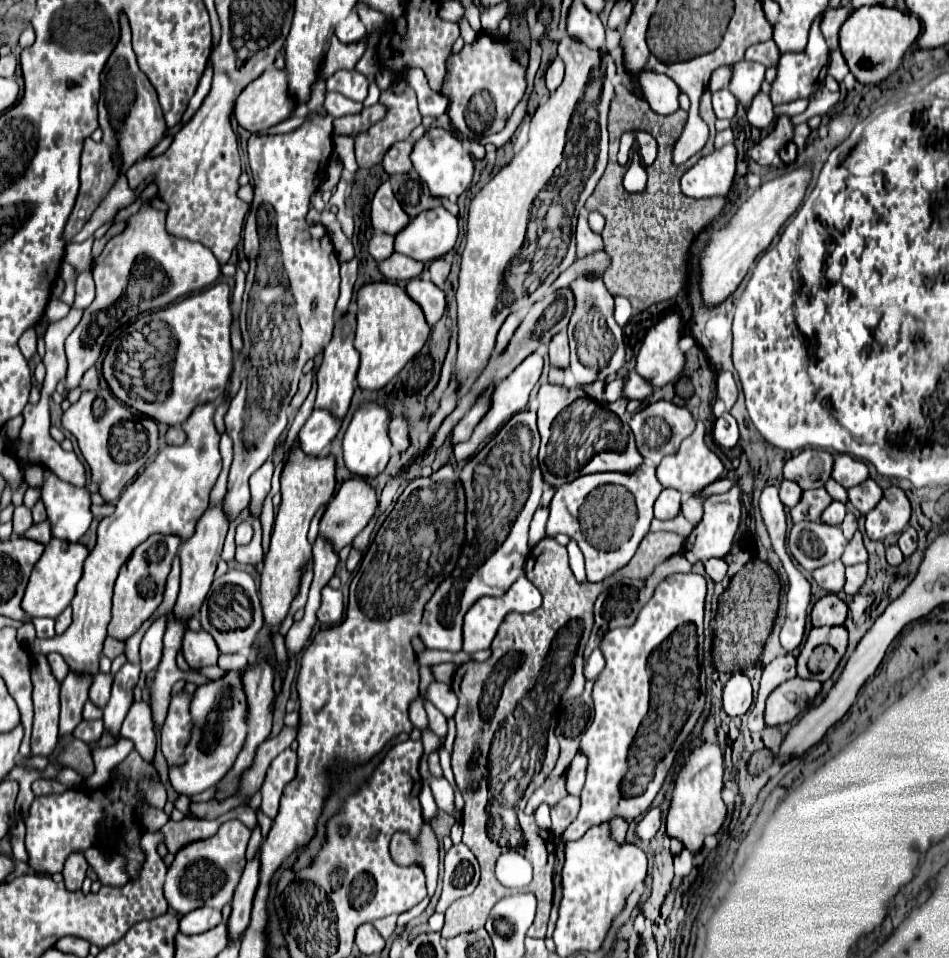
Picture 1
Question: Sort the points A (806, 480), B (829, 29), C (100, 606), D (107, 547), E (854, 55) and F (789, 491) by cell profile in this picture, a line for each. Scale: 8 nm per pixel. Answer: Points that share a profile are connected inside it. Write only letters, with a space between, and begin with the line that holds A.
A
B
C D
E
F

